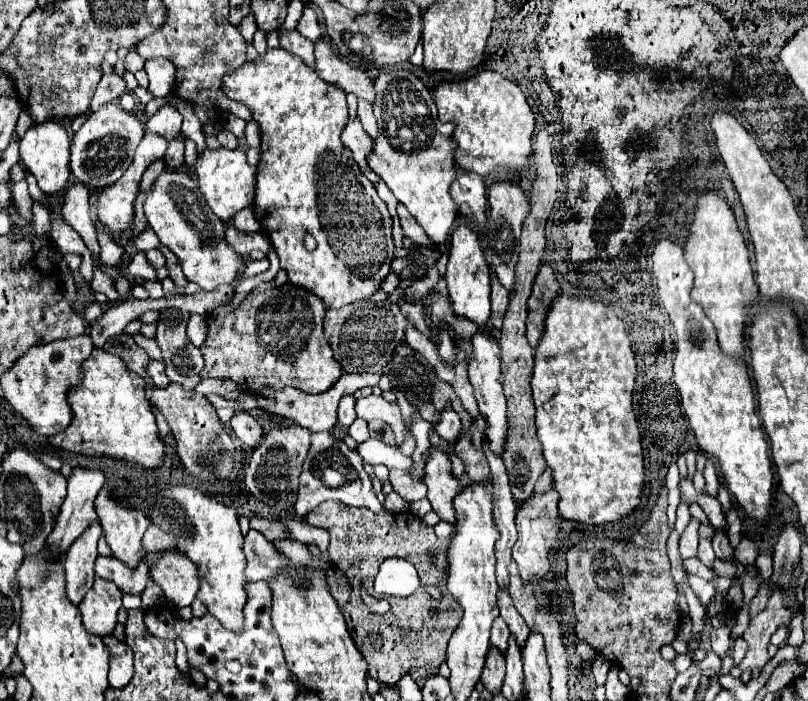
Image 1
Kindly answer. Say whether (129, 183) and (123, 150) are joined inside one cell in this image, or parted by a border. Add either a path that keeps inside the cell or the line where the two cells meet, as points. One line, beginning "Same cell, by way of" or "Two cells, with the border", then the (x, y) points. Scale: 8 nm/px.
Two cells, with the border (101, 192), (105, 187), (118, 181), (123, 176), (123, 173), (127, 171), (129, 165), (133, 162), (133, 157), (139, 143), (146, 135)

